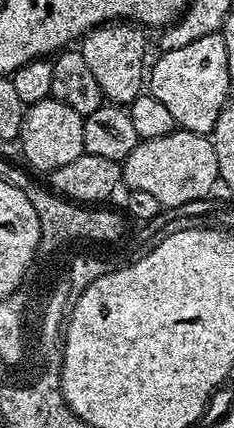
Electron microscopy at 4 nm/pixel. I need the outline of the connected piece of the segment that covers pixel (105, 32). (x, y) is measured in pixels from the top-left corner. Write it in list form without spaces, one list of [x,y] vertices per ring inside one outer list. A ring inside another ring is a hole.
[[[104,24],[82,39],[85,60],[97,84],[101,84],[101,92],[108,103],[127,108],[136,96],[144,93],[149,58],[147,62],[147,38],[142,33],[146,34],[135,24]]]

